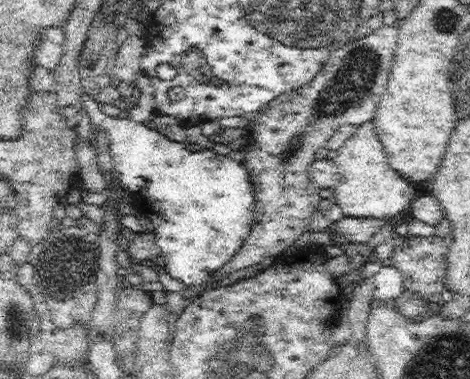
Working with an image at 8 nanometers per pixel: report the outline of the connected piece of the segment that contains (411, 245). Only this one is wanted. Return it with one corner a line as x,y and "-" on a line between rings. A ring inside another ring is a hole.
435,235
408,236
406,244
401,250
394,252
392,257
383,259
382,265
396,267
402,275
404,289
410,289
413,293
419,295
419,298
426,299
431,303
439,303
441,292
445,288
443,281
445,279
446,254
447,247
452,242
451,235
439,238

